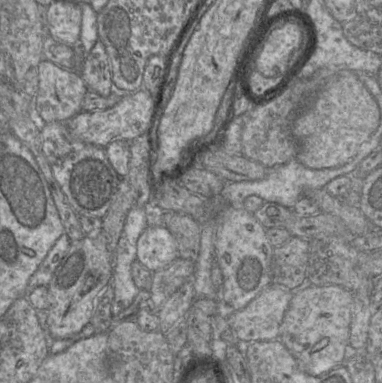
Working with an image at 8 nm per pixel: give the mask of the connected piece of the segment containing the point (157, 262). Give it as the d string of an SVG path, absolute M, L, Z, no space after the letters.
M147 226L139 236L136 259L149 271L161 270L177 257L179 255L175 238L165 226Z

